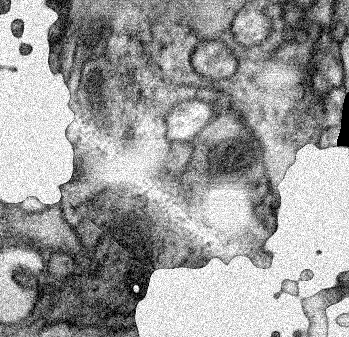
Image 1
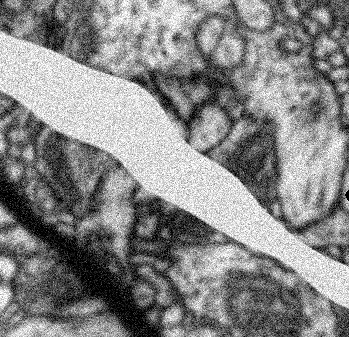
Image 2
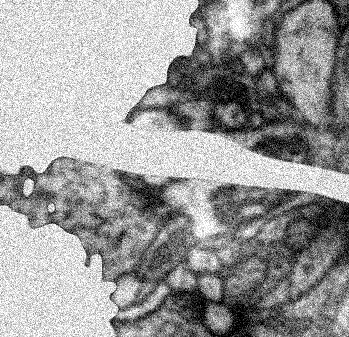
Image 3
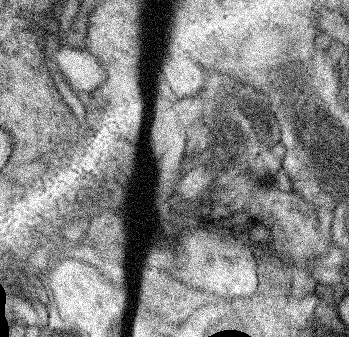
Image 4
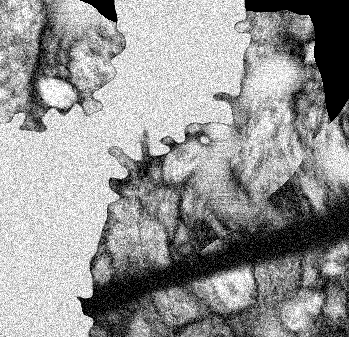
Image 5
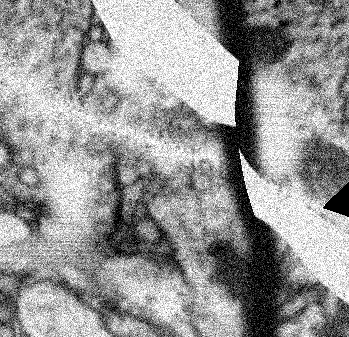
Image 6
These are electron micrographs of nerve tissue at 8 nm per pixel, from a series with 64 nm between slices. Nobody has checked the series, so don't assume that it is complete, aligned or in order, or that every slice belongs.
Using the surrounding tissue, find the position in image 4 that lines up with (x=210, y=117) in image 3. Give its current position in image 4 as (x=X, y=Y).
(x=194, y=113)

